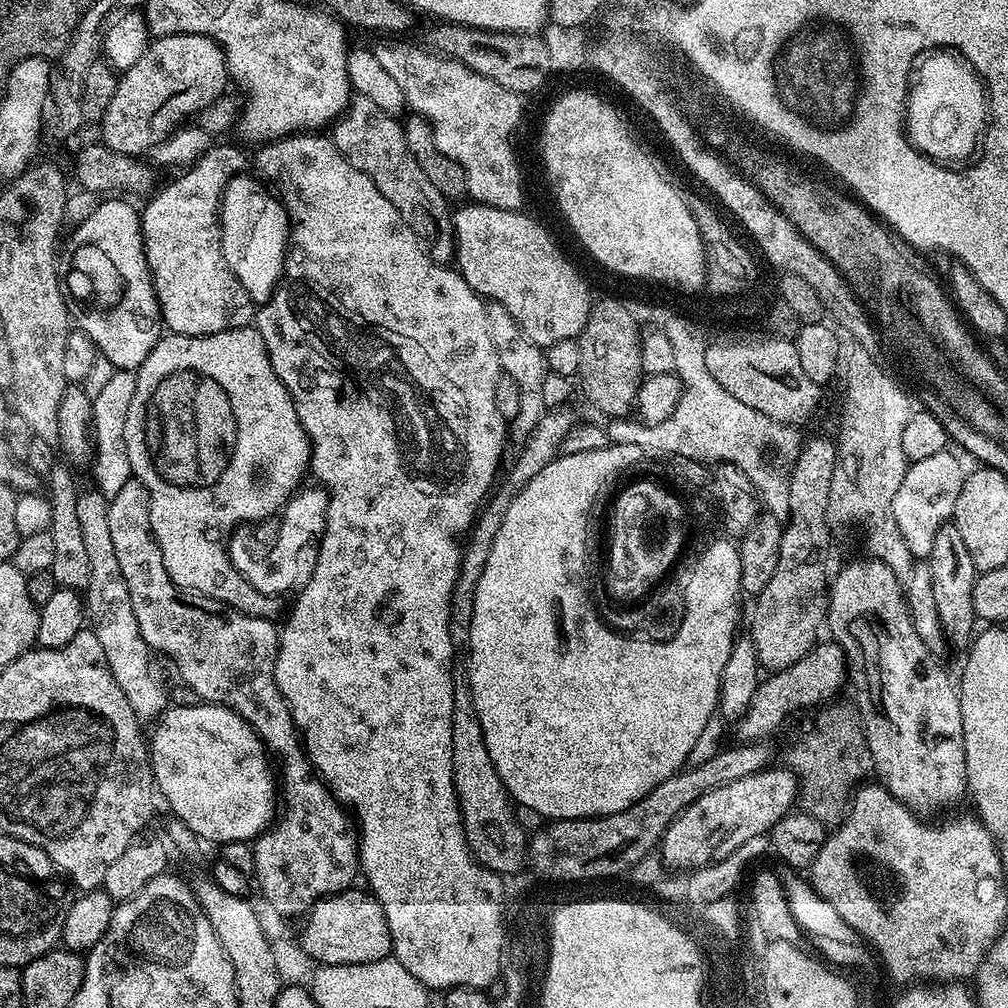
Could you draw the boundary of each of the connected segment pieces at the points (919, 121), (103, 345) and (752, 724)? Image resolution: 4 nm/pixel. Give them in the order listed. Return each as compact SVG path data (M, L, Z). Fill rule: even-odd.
M952 50L939 60L939 55L925 54L915 61L916 85L908 92L908 124L906 123L906 135L908 143L920 153L927 156L933 162L946 162L952 156L952 131L956 123L952 116L956 116L956 92L988 92L984 88L984 71L975 62L970 62L970 57L961 52Z
M118 198L105 199L98 204L96 211L87 213L85 220L77 226L76 233L72 236L77 246L71 249L70 258L78 258L84 264L92 264L92 304L90 310L82 310L92 314L86 314L86 318L78 318L78 324L94 342L97 353L113 364L113 369L135 370L142 362L146 362L150 350L154 350L154 346L160 341L162 317L152 272L148 269L148 259L144 253L144 236L140 232L141 213L134 205L114 199Z
M835 641L819 643L812 648L794 665L784 671L767 675L755 691L754 698L744 716L737 721L736 727L740 740L744 742L760 742L766 735L778 729L788 714L810 708L832 697L845 684L848 671L844 652L835 644Z

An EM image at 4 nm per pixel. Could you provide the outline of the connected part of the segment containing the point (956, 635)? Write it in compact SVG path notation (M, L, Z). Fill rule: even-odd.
M955 522L943 524L938 534L934 534L926 562L930 566L930 579L934 581L934 602L938 605L938 618L942 622L944 639L951 647L953 644L961 650L967 649L977 631L976 624L978 625L972 597L972 587L978 573L974 562L970 562L970 554L966 554L966 542L962 542L962 534L958 534Z

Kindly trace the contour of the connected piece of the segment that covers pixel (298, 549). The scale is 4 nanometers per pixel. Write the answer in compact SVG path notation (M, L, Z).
M315 486L316 488L301 487L295 495L288 500L280 512L280 524L276 532L276 536L266 554L261 546L253 542L253 540L243 532L235 533L228 544L229 556L232 565L235 566L236 572L239 573L244 580L250 582L252 586L260 593L267 596L284 596L285 593L292 590L295 591L304 586L305 582L313 574L314 566L317 564L317 550L320 548L321 538L324 536L325 523L328 520L329 512L329 496L326 488Z

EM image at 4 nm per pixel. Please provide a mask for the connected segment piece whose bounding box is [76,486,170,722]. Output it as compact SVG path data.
M95 487L77 491L78 526L82 526L82 539L86 545L86 555L90 557L90 582L86 589L86 616L90 621L91 631L96 633L98 642L102 642L102 650L106 650L106 662L110 666L110 674L126 694L126 702L130 702L130 710L134 710L136 719L141 722L152 722L159 717L170 700L164 693L162 685L156 681L152 673L153 653L138 628L138 618L134 618L134 606L130 606L130 590L126 590L126 582L122 578L122 569L118 566L118 557L114 551L114 541L110 538L110 518L108 517L108 500Z

